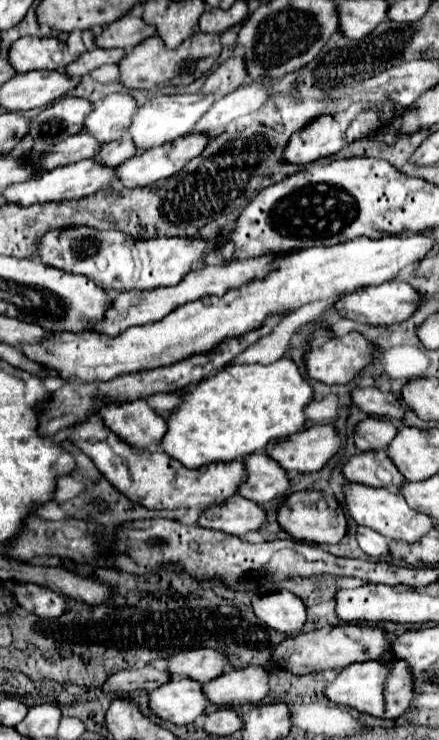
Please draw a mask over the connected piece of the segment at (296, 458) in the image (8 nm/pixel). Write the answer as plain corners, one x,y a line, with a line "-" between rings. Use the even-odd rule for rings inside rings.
312,425
288,439
270,443
266,453
286,471
310,473
322,469
338,447
340,437
332,425

